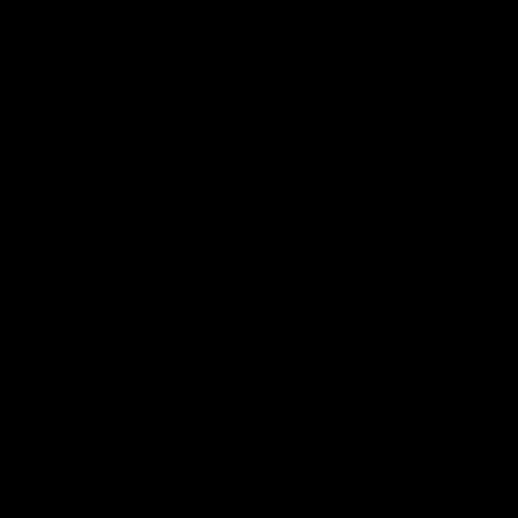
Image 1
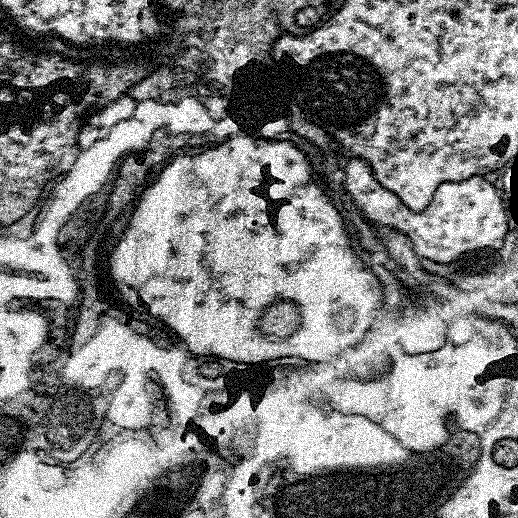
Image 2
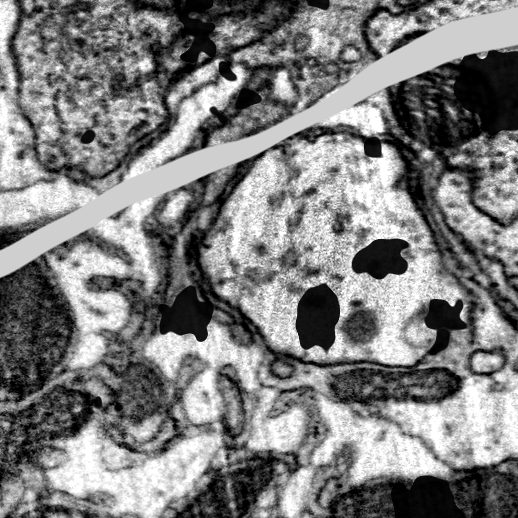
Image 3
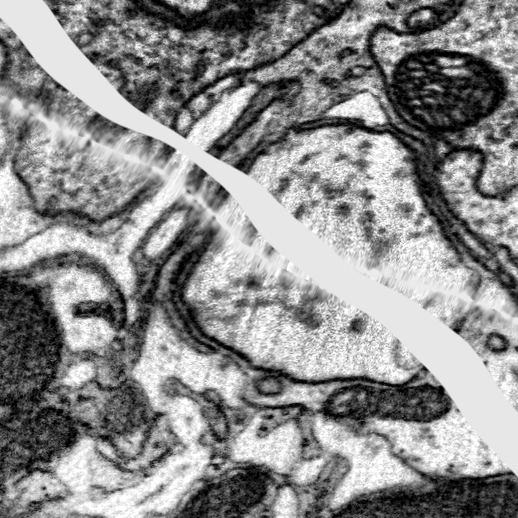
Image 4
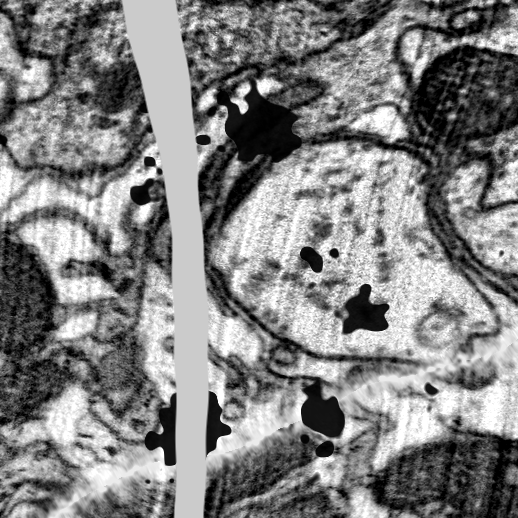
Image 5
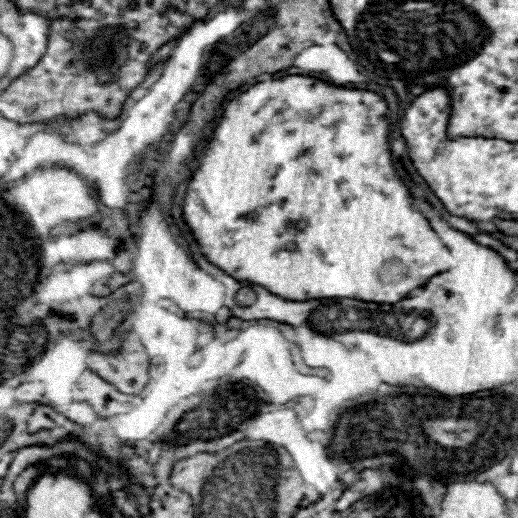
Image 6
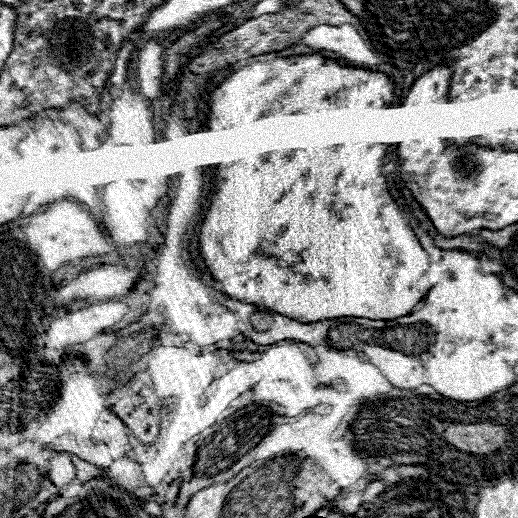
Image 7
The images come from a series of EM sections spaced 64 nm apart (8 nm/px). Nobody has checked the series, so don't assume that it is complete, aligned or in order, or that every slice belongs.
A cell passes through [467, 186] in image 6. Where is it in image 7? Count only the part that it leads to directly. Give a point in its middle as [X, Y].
[467, 188]

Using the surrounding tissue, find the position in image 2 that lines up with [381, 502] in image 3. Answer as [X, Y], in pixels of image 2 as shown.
[330, 484]

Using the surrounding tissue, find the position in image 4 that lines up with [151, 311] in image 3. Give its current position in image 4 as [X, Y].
[132, 342]

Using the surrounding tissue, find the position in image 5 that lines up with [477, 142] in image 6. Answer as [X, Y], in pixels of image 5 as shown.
[515, 206]

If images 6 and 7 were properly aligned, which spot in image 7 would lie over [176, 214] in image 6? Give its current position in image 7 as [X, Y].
[190, 255]

